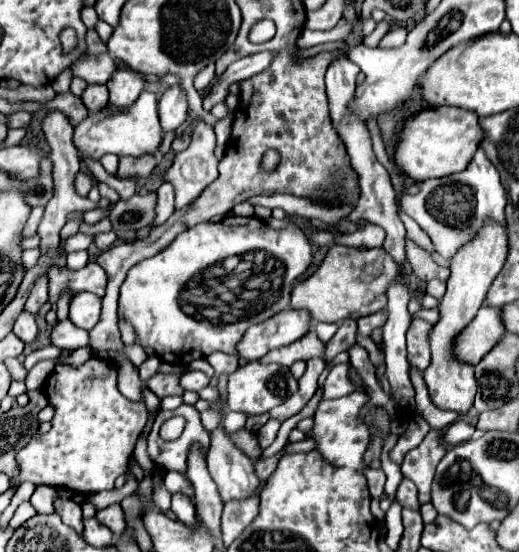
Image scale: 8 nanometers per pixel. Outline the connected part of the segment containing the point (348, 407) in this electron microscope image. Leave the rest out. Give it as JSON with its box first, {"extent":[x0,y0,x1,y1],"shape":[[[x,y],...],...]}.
{"extent":[307,390,385,498],"shape":[[[355,390],[343,398],[337,400],[323,400],[319,402],[319,408],[313,416],[315,424],[313,428],[307,432],[307,438],[315,440],[315,450],[329,462],[335,466],[349,466],[349,468],[359,468],[365,472],[367,484],[369,484],[369,492],[373,498],[381,498],[383,494],[383,484],[385,484],[385,472],[381,468],[373,470],[373,468],[365,468],[363,464],[363,454],[367,450],[369,444],[369,428],[365,426],[365,422],[359,418],[361,408],[367,404],[369,394]]]}

